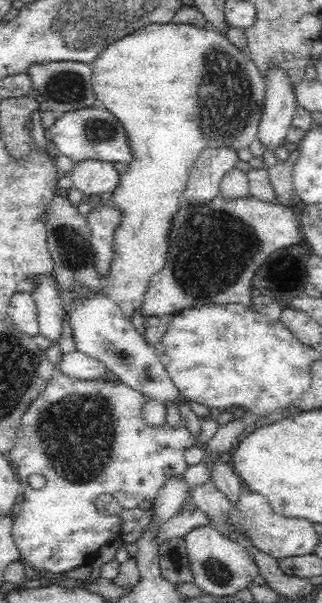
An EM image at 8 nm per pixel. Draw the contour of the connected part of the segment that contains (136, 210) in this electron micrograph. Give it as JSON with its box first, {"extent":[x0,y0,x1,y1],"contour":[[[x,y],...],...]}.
{"extent":[90,23,267,319],"contour":[[[168,23],[149,24],[136,30],[135,33],[127,34],[125,37],[119,38],[116,42],[108,45],[90,64],[92,70],[92,89],[94,90],[97,104],[107,109],[111,114],[117,115],[117,120],[121,123],[123,129],[127,129],[127,138],[130,141],[130,149],[133,150],[131,161],[127,163],[125,171],[119,173],[118,187],[106,196],[106,200],[118,207],[122,211],[122,221],[114,233],[114,246],[112,264],[109,266],[108,277],[104,279],[102,291],[104,295],[109,296],[124,313],[128,319],[133,315],[133,311],[137,307],[141,307],[143,297],[146,295],[147,286],[150,284],[151,278],[164,268],[168,258],[168,232],[172,224],[172,218],[175,218],[179,211],[183,193],[186,190],[190,169],[195,163],[200,153],[207,148],[216,148],[221,146],[229,146],[231,149],[239,152],[241,149],[247,149],[256,141],[259,123],[264,111],[265,95],[267,95],[267,87],[264,84],[264,77],[260,75],[258,67],[253,64],[249,56],[235,44],[231,43],[225,35],[220,35],[216,29],[207,30],[204,27],[197,27],[189,24]]]}

